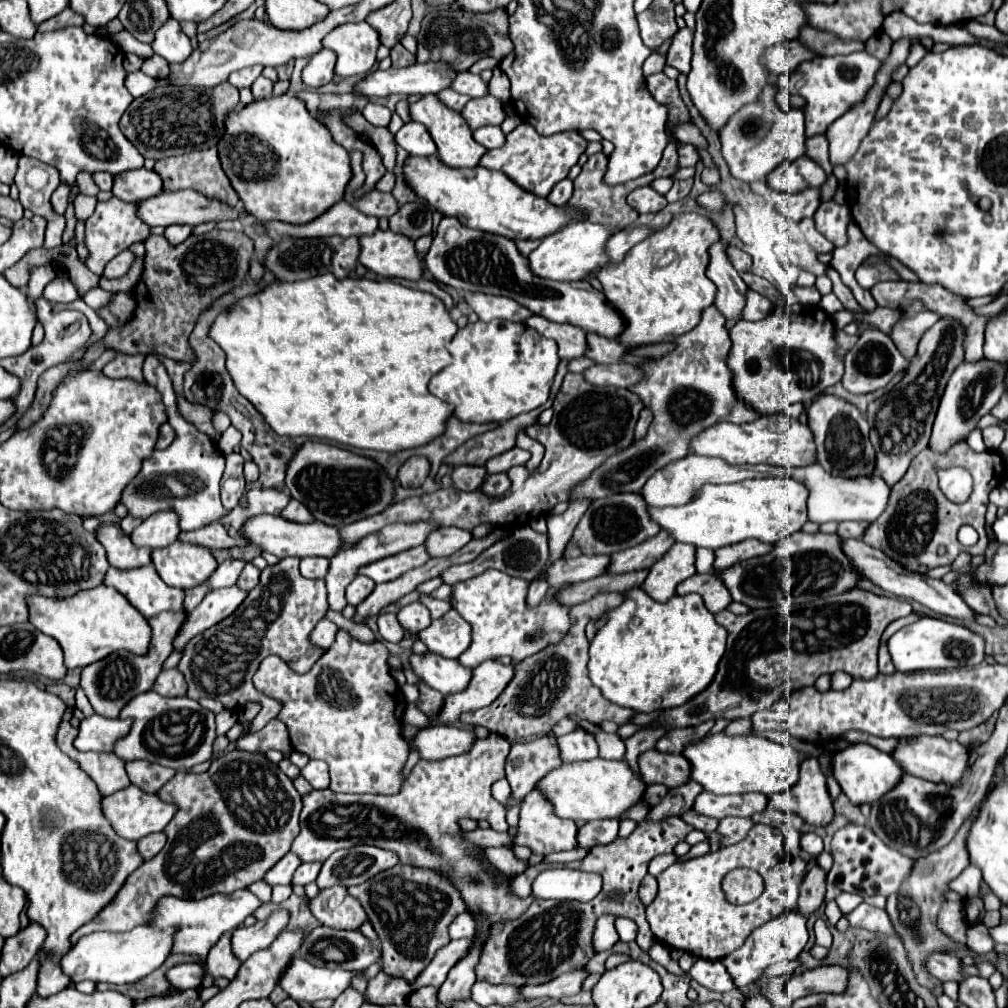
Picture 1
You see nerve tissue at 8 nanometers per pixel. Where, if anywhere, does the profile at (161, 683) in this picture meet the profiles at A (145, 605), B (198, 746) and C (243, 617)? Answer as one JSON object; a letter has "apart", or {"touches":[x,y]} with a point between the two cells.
{"A":"apart","B":{"touches":[166,696]},"C":{"touches":[184,679]}}

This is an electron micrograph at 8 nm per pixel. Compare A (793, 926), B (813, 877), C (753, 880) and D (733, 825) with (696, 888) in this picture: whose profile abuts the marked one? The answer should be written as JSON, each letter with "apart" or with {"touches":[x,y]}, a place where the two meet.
{"A":{"touches":[757,928]},"B":{"touches":[798,896]},"C":{"touches":[735,869]},"D":{"touches":[741,839]}}

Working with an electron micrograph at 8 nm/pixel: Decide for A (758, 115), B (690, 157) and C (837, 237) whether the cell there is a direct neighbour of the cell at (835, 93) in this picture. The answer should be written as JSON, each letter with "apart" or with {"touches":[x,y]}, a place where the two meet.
{"A":{"touches":[788,104]},"B":"apart","C":"apart"}

